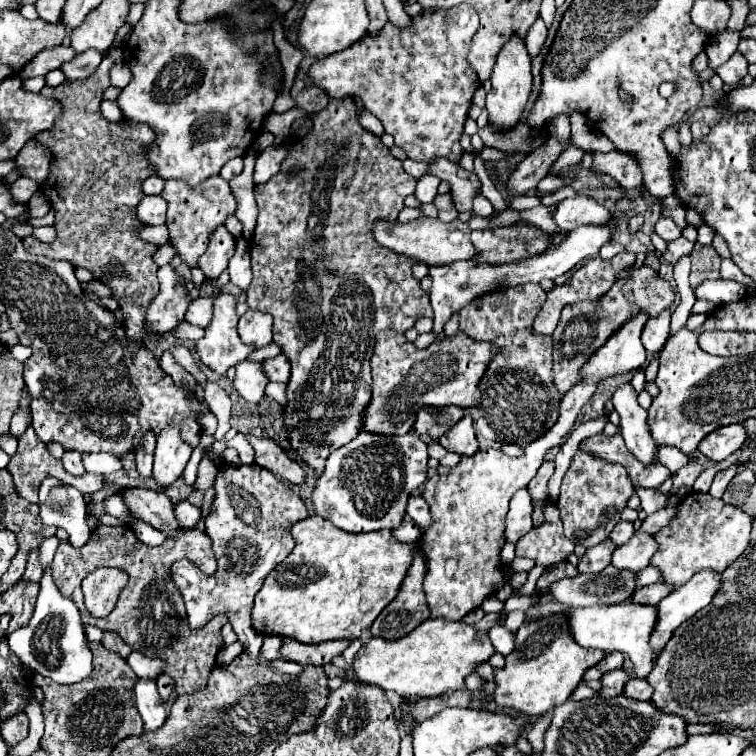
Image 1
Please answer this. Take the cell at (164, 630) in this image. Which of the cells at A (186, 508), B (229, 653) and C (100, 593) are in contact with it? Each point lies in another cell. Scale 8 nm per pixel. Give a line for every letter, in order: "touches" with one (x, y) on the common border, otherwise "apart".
A: touches (188, 528)
B: touches (216, 655)
C: touches (118, 595)

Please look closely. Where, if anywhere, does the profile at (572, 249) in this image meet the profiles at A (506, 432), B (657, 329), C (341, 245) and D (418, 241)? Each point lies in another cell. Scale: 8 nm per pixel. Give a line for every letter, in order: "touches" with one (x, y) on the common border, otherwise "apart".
A: touches (523, 284)
B: apart
C: touches (431, 305)
D: touches (450, 263)

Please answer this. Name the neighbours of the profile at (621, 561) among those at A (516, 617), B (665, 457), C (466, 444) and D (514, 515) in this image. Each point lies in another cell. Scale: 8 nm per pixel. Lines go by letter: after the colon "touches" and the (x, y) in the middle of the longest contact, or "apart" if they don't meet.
A: apart
B: apart
C: apart
D: apart

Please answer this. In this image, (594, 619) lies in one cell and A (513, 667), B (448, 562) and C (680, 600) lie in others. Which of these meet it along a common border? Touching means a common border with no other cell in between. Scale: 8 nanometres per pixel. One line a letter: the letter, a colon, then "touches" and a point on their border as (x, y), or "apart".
A: touches (569, 631)
B: apart
C: touches (653, 630)

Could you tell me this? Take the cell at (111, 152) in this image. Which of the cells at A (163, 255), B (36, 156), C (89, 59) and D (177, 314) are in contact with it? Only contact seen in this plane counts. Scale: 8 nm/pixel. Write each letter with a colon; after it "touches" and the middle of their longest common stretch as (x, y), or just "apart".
A: touches (152, 257)
B: touches (50, 157)
C: touches (88, 75)
D: touches (150, 301)

